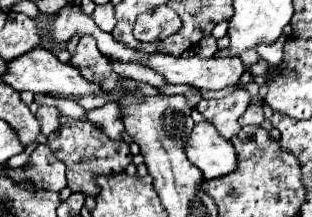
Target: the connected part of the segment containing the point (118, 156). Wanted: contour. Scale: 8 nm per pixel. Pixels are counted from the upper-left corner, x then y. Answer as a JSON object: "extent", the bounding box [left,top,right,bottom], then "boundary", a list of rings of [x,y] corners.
{"extent":[48,117,132,197],"boundary":[[[62,117],[62,127],[58,133],[52,133],[48,137],[52,153],[64,161],[66,165],[66,177],[68,177],[68,187],[74,191],[80,191],[84,195],[96,197],[98,195],[98,183],[96,177],[114,177],[122,173],[128,163],[132,161],[130,147],[124,141],[112,141],[104,131],[96,125],[92,125],[88,119],[70,119]]]}

